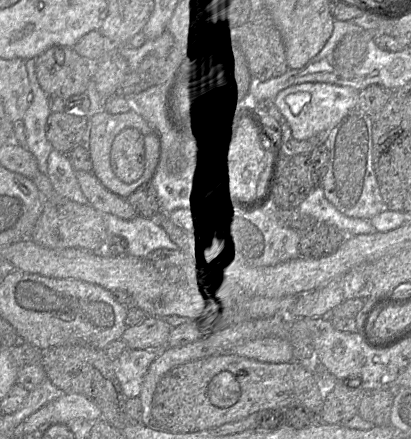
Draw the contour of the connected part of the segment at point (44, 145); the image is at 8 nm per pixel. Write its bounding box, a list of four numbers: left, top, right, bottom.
[23,59,53,173]

